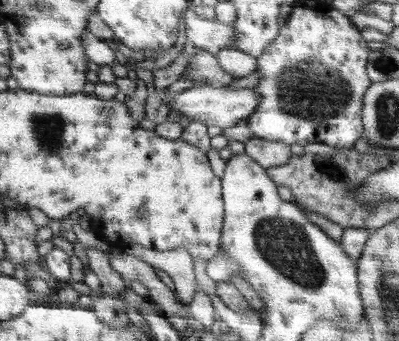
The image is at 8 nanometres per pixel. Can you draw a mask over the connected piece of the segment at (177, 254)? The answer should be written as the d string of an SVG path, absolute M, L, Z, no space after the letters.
M130 244L124 247L124 251L151 264L155 269L165 271L174 283L177 299L185 306L191 303L199 286L193 273L194 259L185 247L178 247L175 250L153 251L139 244Z

